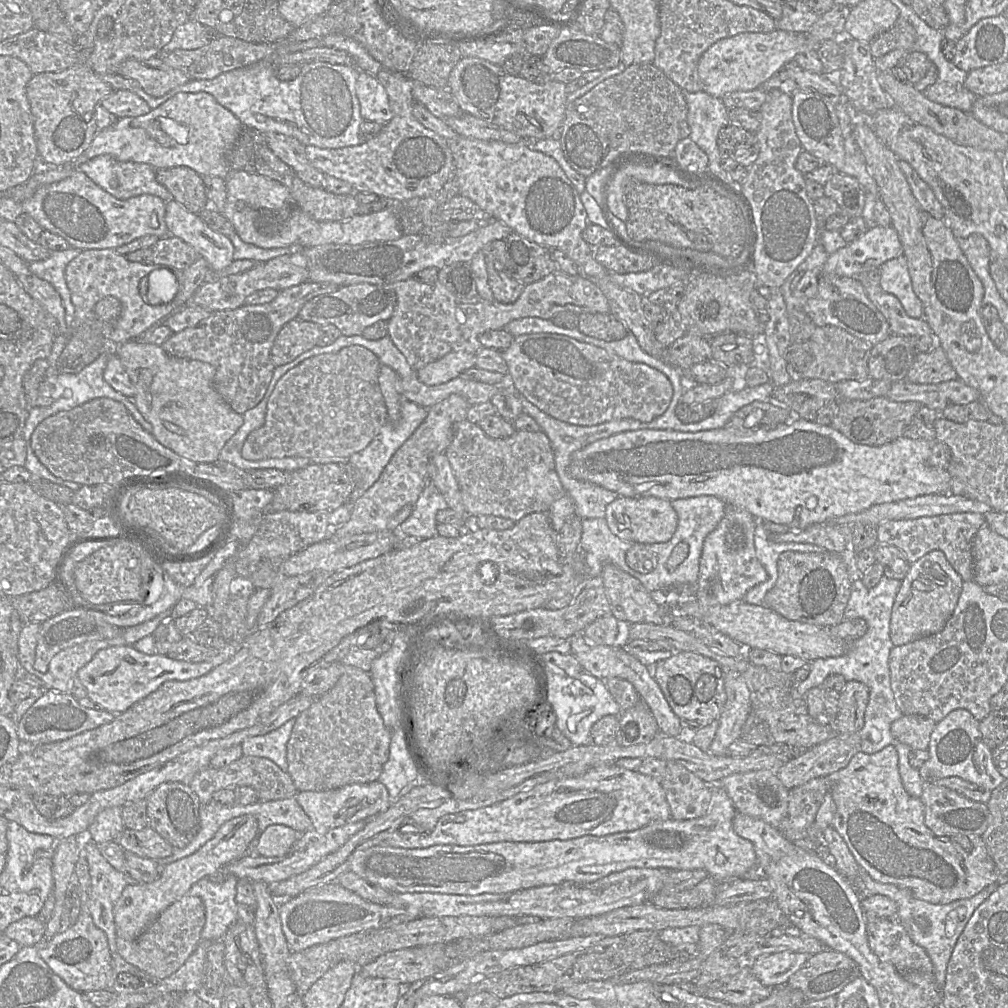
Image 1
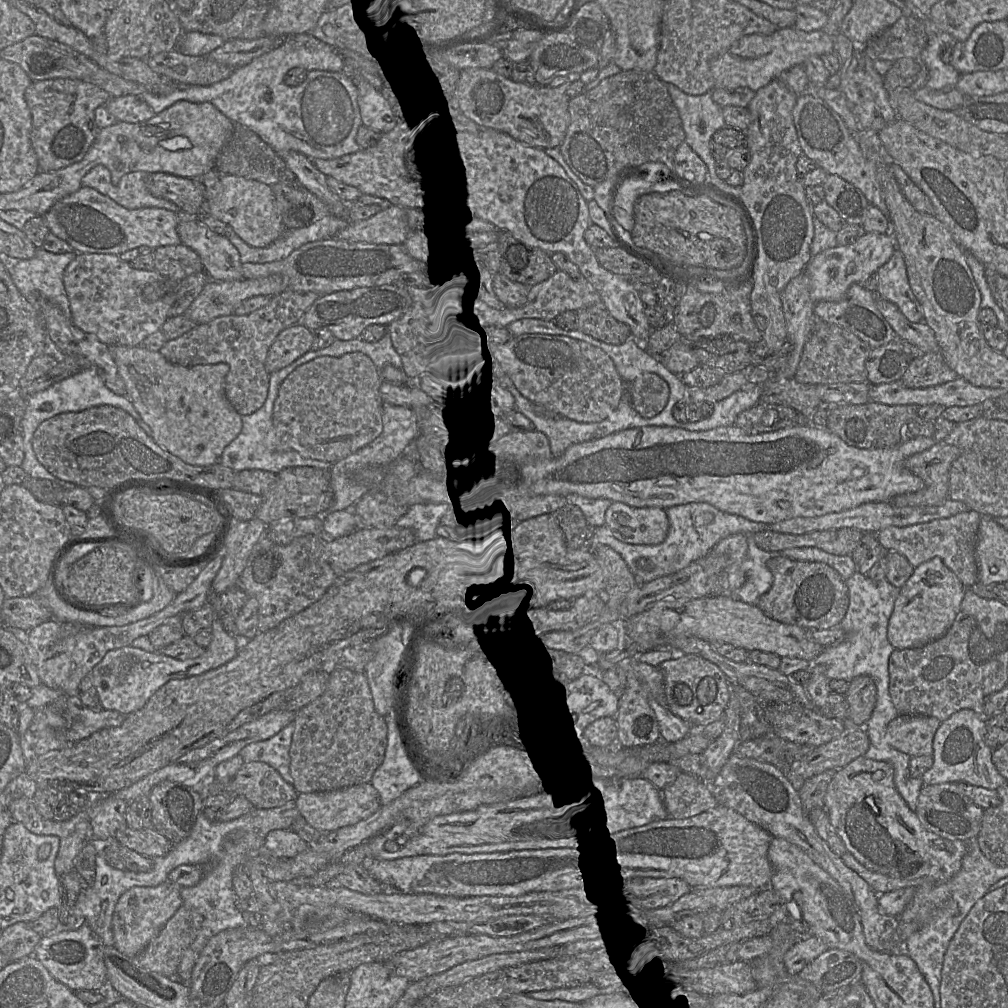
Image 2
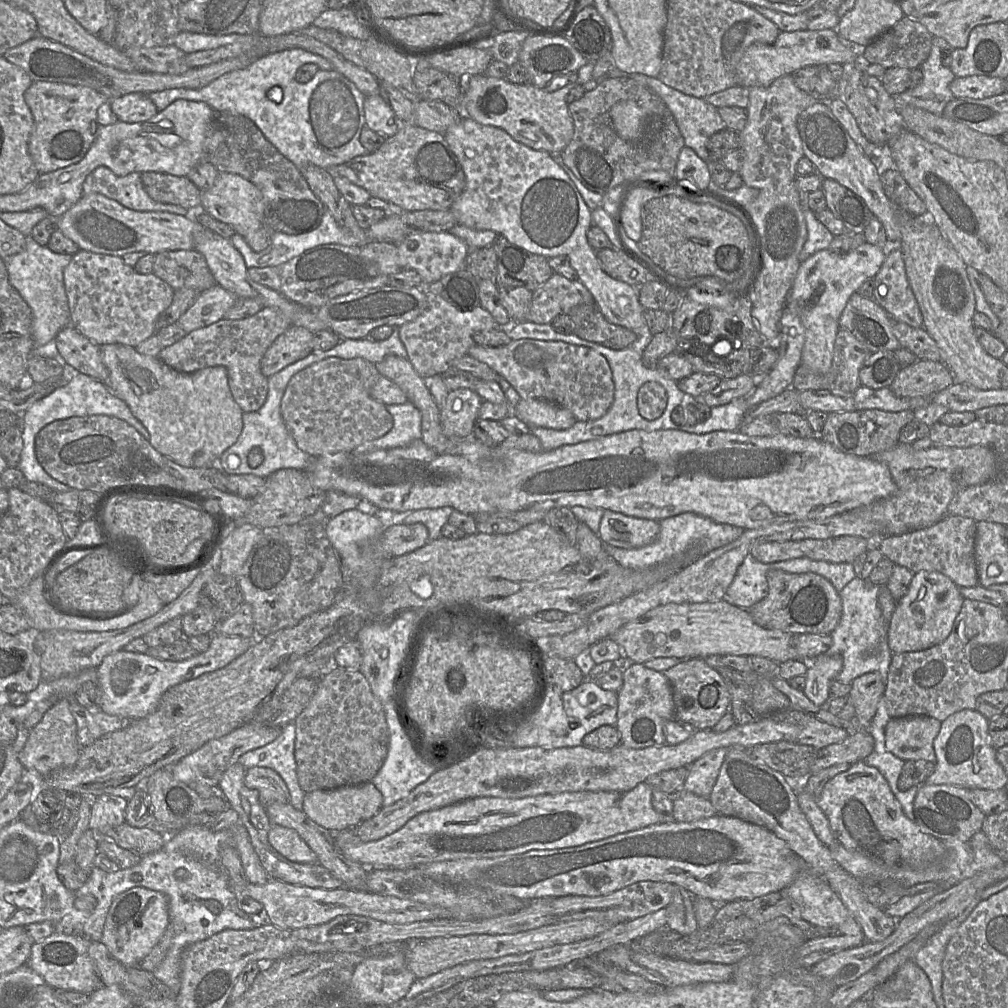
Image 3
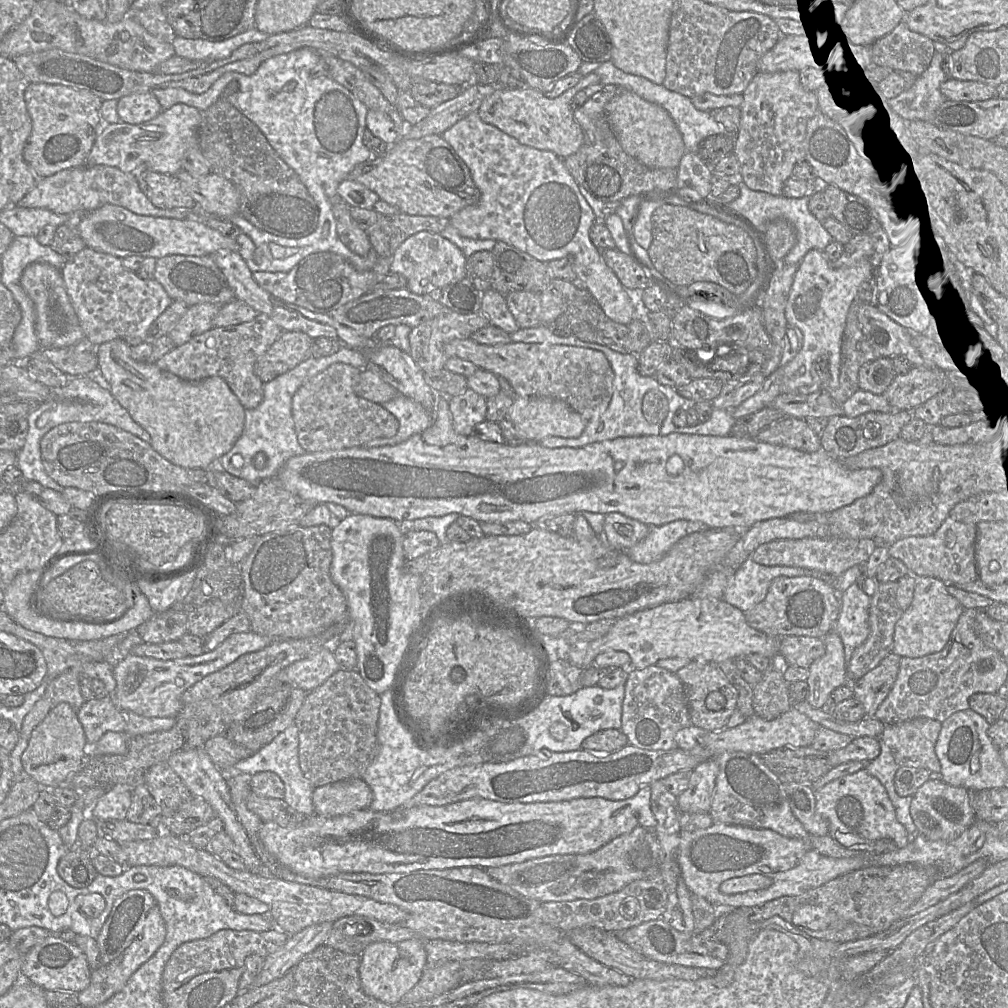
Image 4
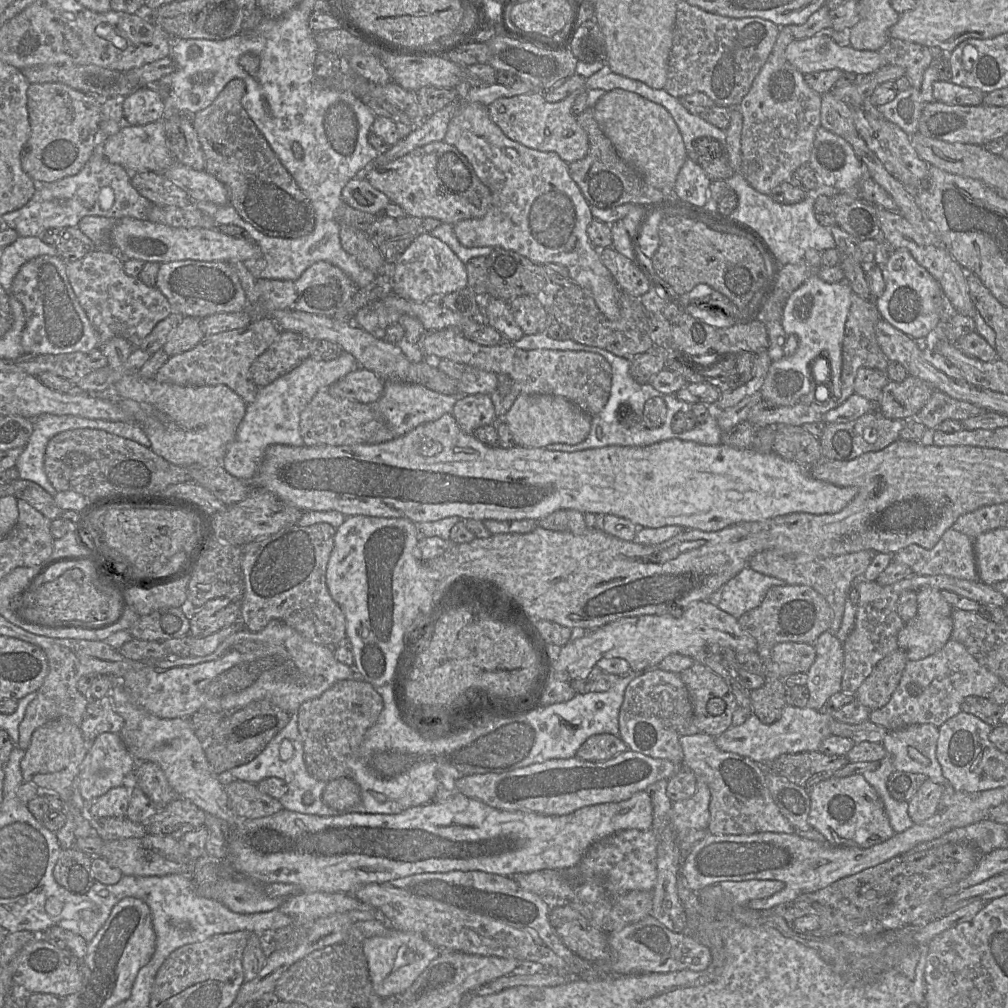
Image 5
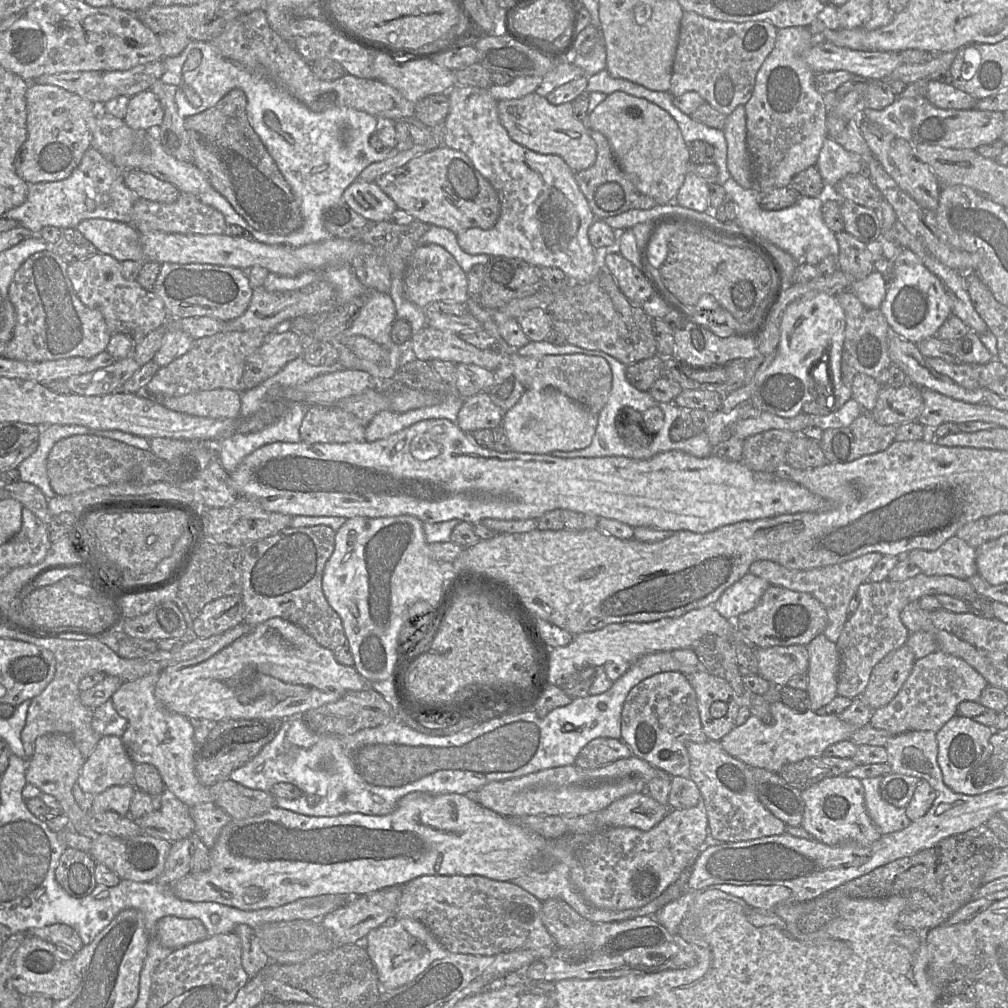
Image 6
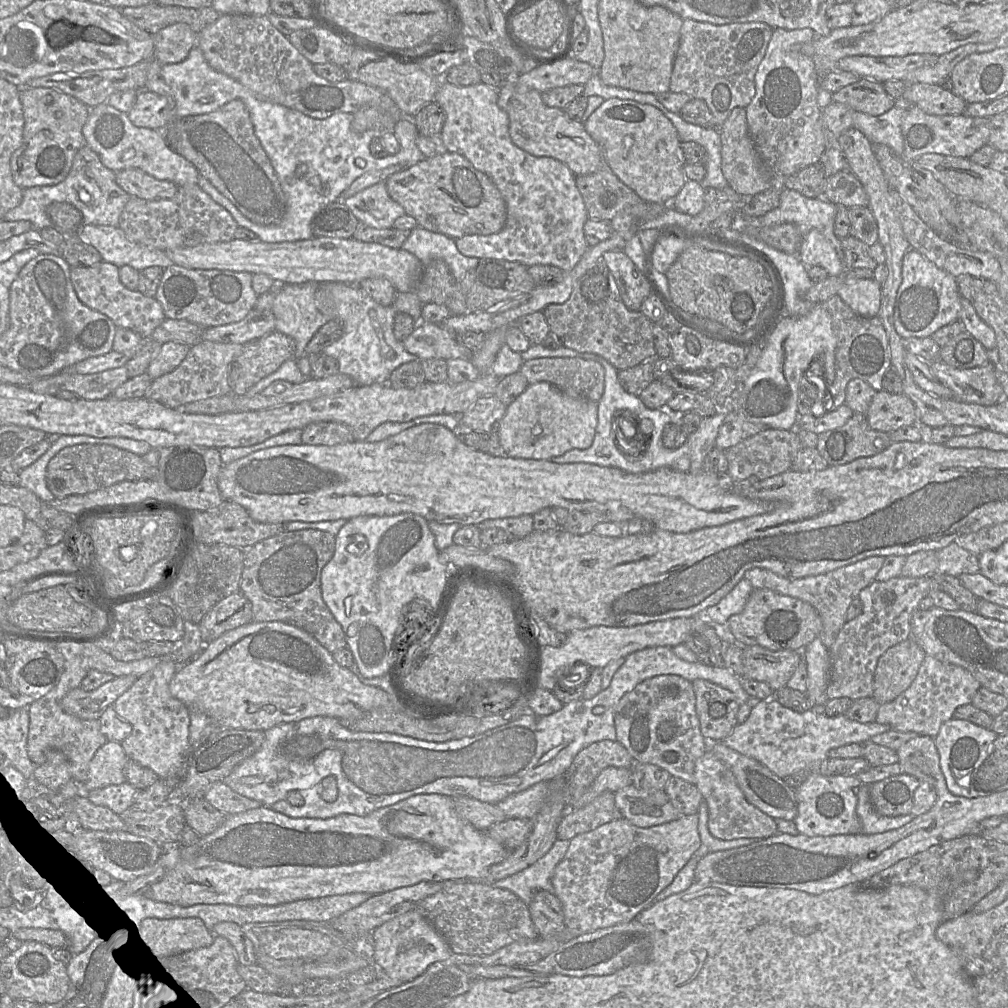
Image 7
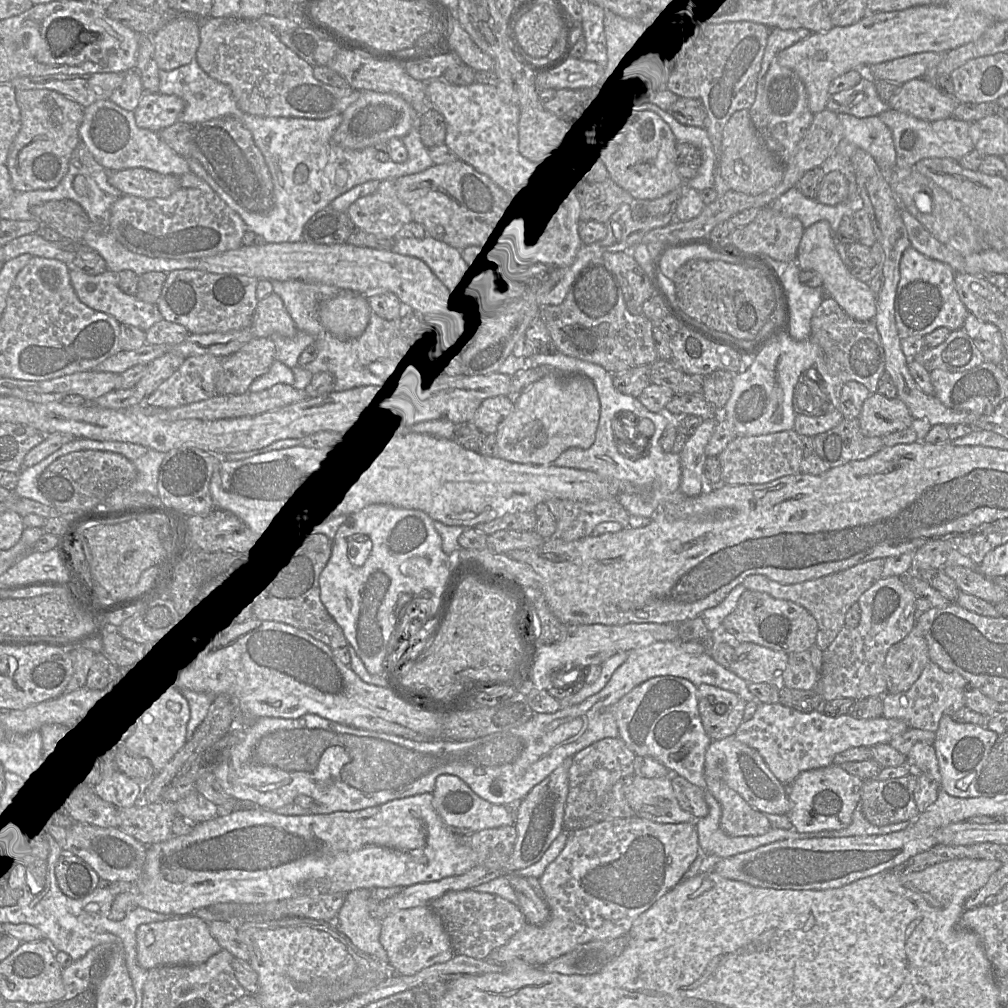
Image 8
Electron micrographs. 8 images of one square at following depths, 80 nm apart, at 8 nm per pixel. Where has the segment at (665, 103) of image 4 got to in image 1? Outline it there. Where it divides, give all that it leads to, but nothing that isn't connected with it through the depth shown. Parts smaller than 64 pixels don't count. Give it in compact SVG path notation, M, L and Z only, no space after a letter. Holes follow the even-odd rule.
M683 90L683 95L688 105L689 137L707 154L708 171L727 187L741 189L741 186L738 186L720 165L722 156L717 138L721 129L730 123L729 109L721 98L713 97L705 91Z

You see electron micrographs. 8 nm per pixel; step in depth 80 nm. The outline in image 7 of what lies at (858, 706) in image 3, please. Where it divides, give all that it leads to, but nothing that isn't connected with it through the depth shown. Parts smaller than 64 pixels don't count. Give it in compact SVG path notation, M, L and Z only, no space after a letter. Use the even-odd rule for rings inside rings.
M912 638L889 648L877 662L872 698L880 705L893 701L909 688L926 656Z

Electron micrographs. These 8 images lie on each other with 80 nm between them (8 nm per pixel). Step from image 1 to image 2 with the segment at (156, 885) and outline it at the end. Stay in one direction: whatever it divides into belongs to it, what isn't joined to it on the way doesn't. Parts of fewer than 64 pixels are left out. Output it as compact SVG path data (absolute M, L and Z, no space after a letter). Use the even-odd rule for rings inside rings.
M180 865L174 868L166 881L155 887L132 887L118 899L113 914L111 929L114 947L123 955L132 957L145 948L157 936L164 924L182 905L180 891L196 885L204 871L195 865Z

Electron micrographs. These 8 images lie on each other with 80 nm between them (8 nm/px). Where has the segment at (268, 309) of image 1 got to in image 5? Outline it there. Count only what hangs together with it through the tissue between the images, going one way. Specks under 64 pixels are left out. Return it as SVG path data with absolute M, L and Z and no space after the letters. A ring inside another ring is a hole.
M268 316L253 319L248 325L212 335L205 335L191 350L170 356L158 370L155 379L181 386L223 384L237 393L246 404L252 403L259 387L250 375L250 367L279 336L281 330Z

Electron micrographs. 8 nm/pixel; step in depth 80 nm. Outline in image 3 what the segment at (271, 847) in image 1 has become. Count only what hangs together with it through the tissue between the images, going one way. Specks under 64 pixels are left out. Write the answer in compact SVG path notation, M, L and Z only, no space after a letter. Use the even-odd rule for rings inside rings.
M272 825L268 832L270 845L288 860L302 864L315 864L318 859L314 851L291 828Z

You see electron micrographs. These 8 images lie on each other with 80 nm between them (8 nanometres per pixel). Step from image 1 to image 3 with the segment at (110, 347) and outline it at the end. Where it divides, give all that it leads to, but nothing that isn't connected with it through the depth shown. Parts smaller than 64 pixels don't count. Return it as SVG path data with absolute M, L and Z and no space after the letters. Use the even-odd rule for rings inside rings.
M70 372L70 380L66 385L56 388L46 397L36 401L21 415L23 449L18 469L30 481L44 484L55 491L69 492L72 489L70 486L52 478L38 462L35 454L35 438L43 427L53 421L91 415L107 415L122 419L133 426L147 441L150 439L149 432L133 415L128 405L117 397L105 383L80 372Z

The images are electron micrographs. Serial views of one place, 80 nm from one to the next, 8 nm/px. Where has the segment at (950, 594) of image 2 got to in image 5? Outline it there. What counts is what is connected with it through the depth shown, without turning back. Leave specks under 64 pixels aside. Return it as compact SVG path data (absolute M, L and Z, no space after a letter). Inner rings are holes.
M926 587L917 593L918 611L914 618L905 623L898 634L898 650L902 650L907 659L918 661L943 649L951 638L953 630L953 607L936 588Z

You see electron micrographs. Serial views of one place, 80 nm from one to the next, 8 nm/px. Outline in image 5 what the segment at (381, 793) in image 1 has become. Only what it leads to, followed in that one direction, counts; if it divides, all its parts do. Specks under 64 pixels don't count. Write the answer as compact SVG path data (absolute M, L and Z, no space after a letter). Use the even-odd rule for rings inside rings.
M341 777L328 782L322 793L323 802L339 813L348 813L360 799L360 787L351 777Z

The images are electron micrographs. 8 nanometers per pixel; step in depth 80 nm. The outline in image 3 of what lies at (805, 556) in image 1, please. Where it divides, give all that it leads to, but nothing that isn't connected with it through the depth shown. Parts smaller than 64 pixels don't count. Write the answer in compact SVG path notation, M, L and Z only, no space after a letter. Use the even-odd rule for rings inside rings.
M770 570L767 574L768 594L747 609L754 622L766 629L798 634L830 635L842 616L842 601L832 583L815 573L792 574Z

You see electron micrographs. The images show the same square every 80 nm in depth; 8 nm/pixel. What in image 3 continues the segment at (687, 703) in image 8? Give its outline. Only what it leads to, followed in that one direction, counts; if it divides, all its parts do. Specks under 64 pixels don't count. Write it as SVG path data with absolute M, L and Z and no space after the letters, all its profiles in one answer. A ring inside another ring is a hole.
M632 663L624 668L623 685L618 694L618 712L616 728L619 731L620 744L643 749L666 744L664 725L674 718L675 705L671 684L663 672Z

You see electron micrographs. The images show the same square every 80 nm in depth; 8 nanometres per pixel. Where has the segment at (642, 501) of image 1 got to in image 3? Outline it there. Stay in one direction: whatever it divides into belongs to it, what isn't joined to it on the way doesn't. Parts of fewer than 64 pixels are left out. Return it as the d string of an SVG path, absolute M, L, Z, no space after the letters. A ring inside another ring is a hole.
M605 510L598 535L604 544L629 549L652 543L659 532L659 521Z

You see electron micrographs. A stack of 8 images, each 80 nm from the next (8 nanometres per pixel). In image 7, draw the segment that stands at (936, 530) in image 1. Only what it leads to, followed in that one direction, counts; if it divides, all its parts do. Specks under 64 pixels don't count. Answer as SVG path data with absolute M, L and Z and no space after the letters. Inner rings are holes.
M956 541L937 551L937 574L959 577L979 572L978 557L960 547Z

